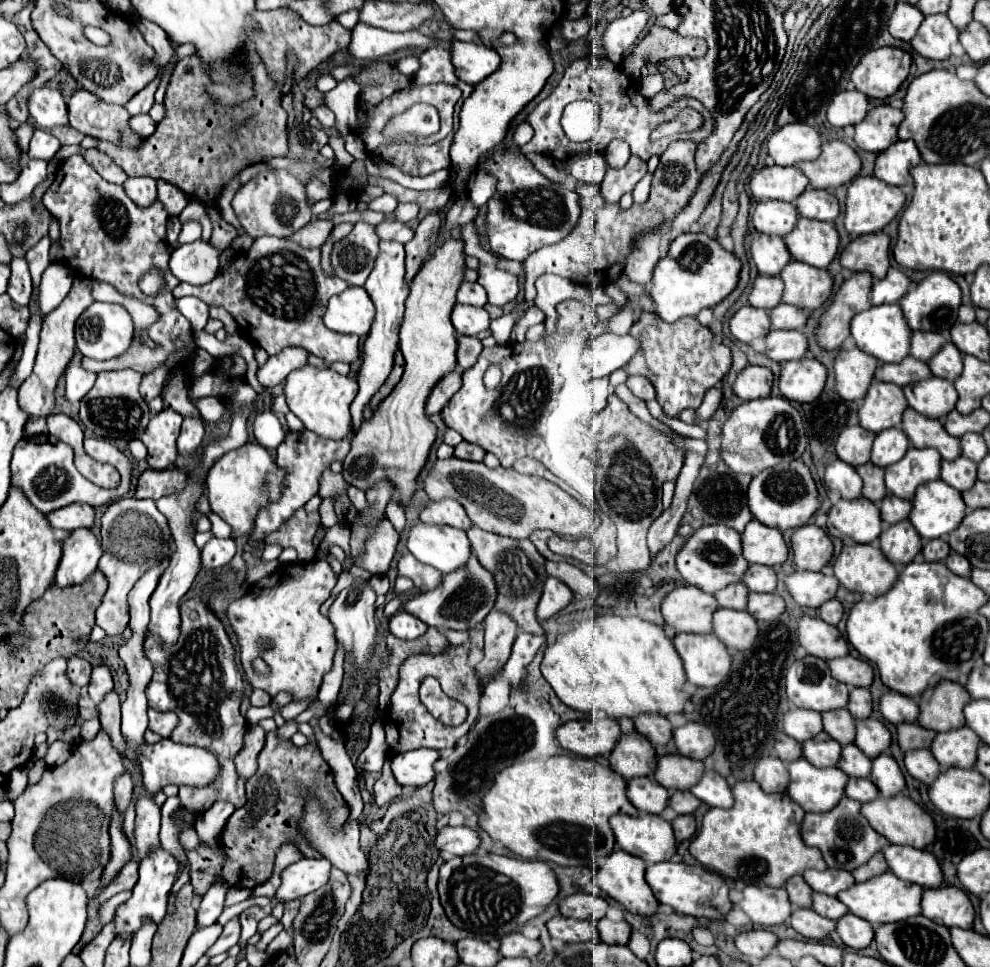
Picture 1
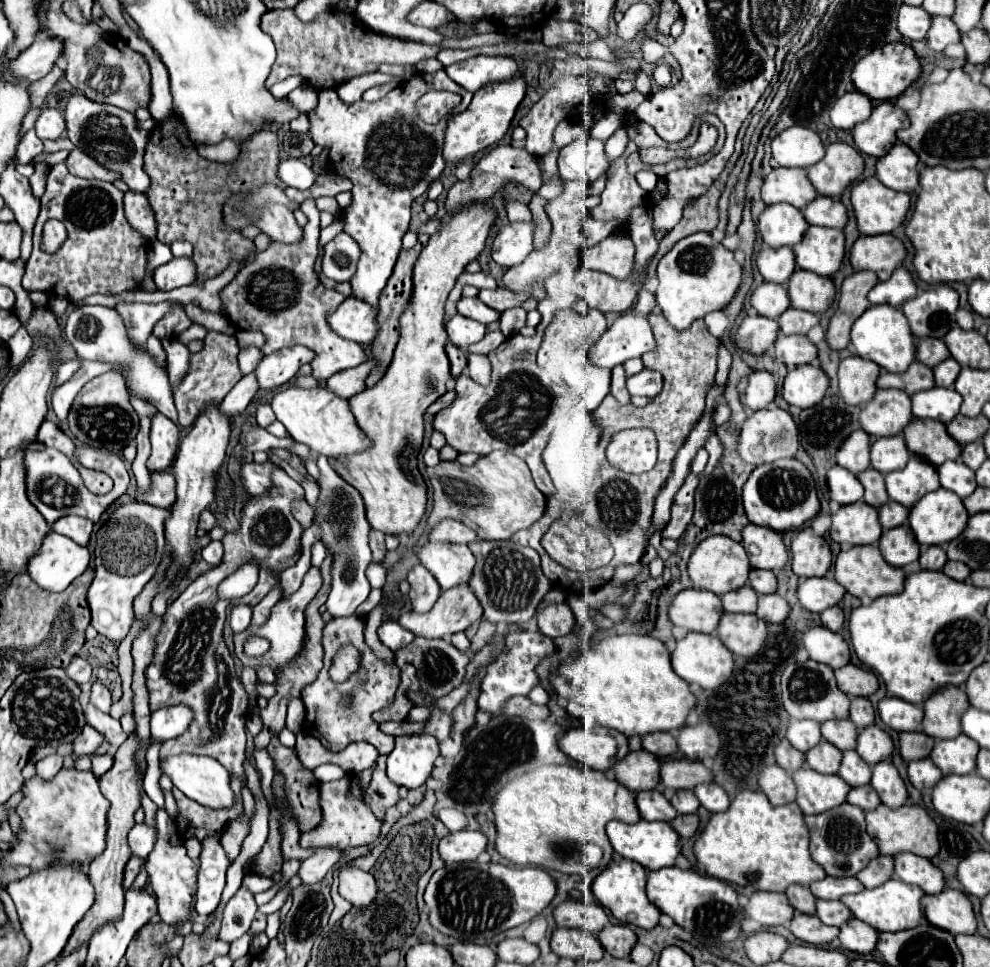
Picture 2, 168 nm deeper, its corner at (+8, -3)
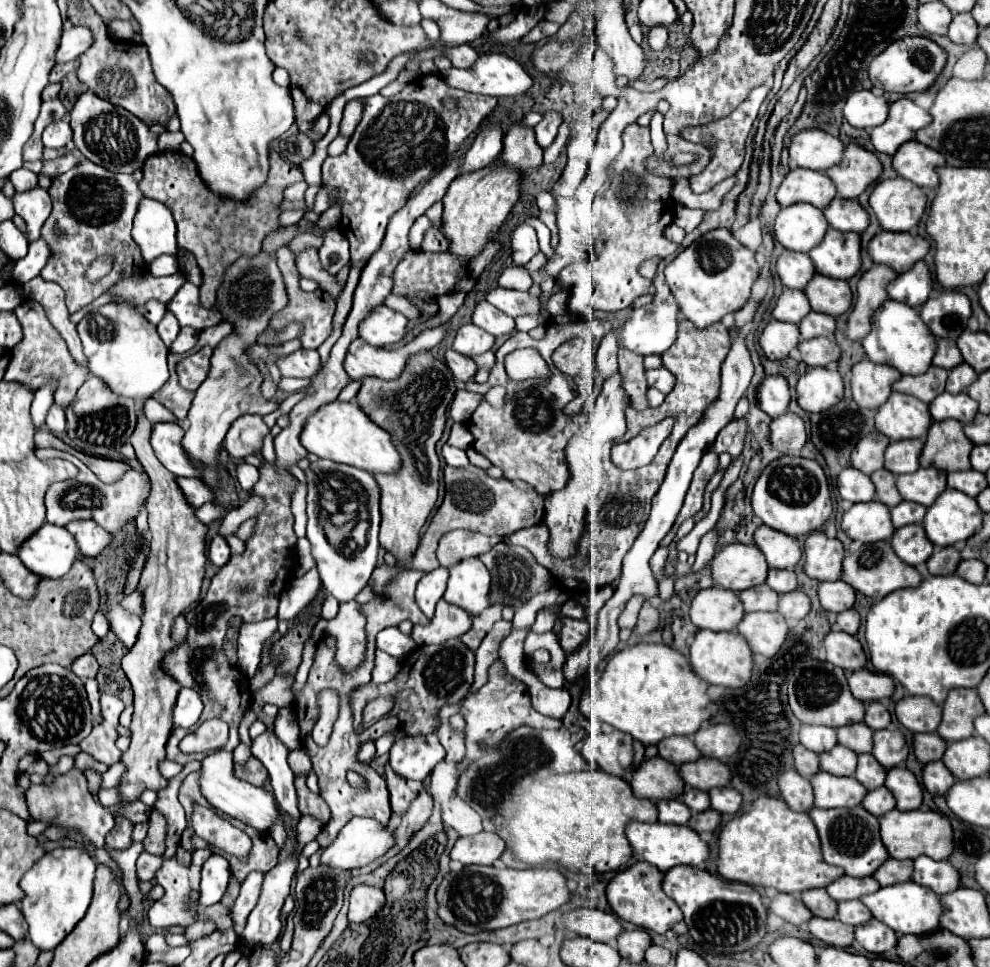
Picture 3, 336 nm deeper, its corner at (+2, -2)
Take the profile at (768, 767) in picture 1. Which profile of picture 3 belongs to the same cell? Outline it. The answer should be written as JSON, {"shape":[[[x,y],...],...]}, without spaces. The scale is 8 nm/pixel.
{"shape":[[[786,770],[778,778],[780,796],[788,804],[788,808],[796,812],[808,812],[814,804],[814,794],[810,780],[800,776],[796,770]]]}

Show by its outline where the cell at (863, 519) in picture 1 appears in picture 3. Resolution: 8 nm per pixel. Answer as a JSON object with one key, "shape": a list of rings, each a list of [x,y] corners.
{"shape":[[[866,502],[854,504],[842,516],[842,530],[858,542],[878,542],[888,540],[894,534],[894,526],[890,520],[890,510],[882,506],[882,502]]]}

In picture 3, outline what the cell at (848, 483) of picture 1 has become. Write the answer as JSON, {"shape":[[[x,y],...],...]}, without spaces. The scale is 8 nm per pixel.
{"shape":[[[852,466],[838,474],[838,490],[840,496],[850,502],[870,502],[876,496],[872,480]]]}

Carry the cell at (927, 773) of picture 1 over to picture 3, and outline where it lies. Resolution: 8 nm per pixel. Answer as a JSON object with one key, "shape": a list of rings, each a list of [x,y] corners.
{"shape":[[[930,762],[924,766],[922,782],[930,794],[944,796],[950,790],[950,786],[954,784],[954,776],[950,774],[950,770],[946,770],[946,766],[942,762]]]}

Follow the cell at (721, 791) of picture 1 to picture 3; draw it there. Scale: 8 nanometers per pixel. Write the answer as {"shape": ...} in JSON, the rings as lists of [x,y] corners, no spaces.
{"shape":[[[732,786],[712,788],[708,794],[710,794],[712,808],[718,810],[720,814],[736,814],[742,804],[742,796]]]}

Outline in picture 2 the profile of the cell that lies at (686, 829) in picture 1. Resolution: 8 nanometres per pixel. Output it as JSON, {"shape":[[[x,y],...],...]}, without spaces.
{"shape":[[[678,815],[670,825],[676,829],[676,833],[680,837],[688,839],[688,837],[696,835],[696,831],[700,827],[700,817],[698,815]]]}

